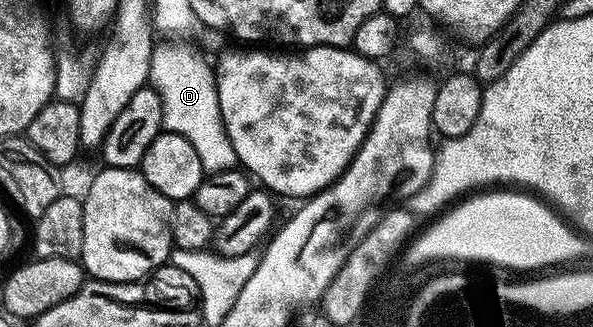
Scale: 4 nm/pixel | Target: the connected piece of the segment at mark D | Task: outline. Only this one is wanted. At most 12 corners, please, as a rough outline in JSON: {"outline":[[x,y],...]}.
{"outline":[[157,47],[149,85],[163,127],[195,147],[205,173],[237,165],[215,69]]}

